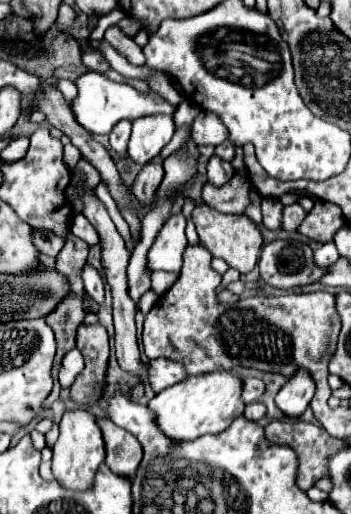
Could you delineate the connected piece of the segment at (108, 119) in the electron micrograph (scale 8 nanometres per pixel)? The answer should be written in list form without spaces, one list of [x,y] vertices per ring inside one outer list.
[[[95,71],[79,77],[75,81],[75,85],[79,89],[79,95],[73,101],[73,113],[75,113],[77,121],[91,133],[111,133],[111,129],[123,119],[135,121],[135,119],[141,119],[147,115],[159,115],[159,113],[173,115],[173,111],[175,111],[175,107],[171,107],[171,103],[167,103],[161,95],[157,95],[153,91],[141,93],[141,91],[133,89],[131,85],[109,81],[107,77],[103,77],[101,73],[95,73]]]

